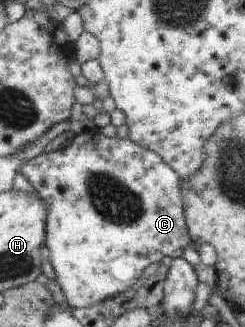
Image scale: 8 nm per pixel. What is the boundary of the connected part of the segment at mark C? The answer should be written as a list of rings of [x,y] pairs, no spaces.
[[[98,128],[95,130],[85,129],[74,136],[69,146],[51,152],[42,152],[39,156],[27,161],[26,164],[23,164],[20,173],[32,185],[38,195],[45,199],[47,206],[49,206],[48,237],[46,240],[49,260],[54,268],[55,279],[58,281],[67,303],[72,309],[89,308],[89,306],[95,306],[99,302],[108,301],[109,298],[119,296],[121,292],[125,292],[131,286],[135,286],[137,280],[145,274],[148,266],[153,263],[161,263],[161,260],[167,258],[167,256],[173,259],[181,258],[183,250],[192,241],[184,211],[184,192],[181,175],[177,174],[177,171],[173,170],[173,167],[169,166],[165,159],[161,158],[160,154],[155,154],[152,150],[145,150],[141,143],[133,142],[128,137],[125,139],[115,136],[107,137],[103,132],[99,132]]]

